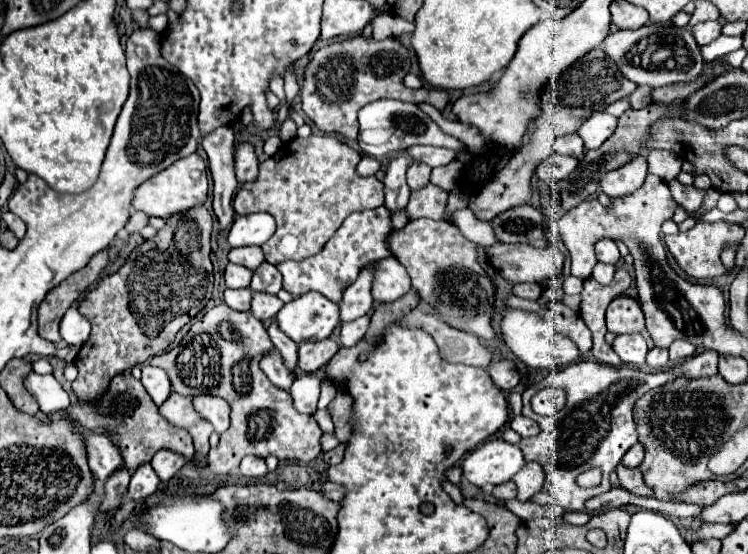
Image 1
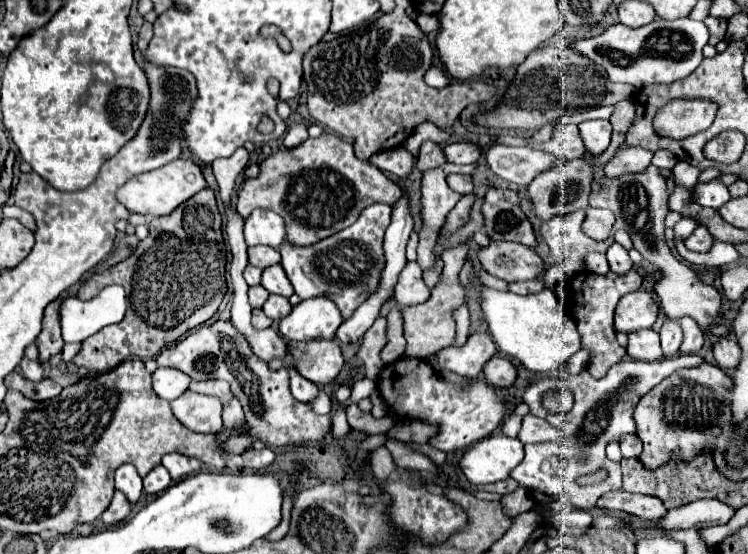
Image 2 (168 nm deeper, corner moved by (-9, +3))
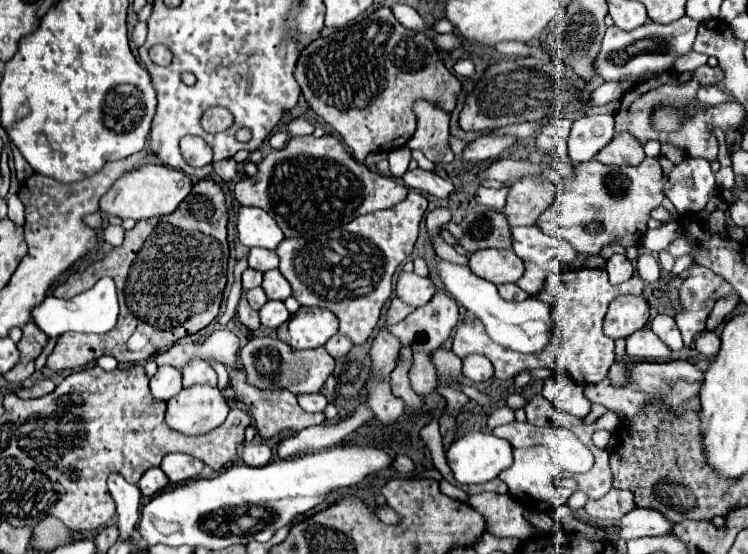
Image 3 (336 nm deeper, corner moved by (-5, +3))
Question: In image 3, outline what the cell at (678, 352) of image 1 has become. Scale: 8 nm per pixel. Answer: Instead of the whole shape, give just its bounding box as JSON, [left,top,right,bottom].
[676,264,732,346]

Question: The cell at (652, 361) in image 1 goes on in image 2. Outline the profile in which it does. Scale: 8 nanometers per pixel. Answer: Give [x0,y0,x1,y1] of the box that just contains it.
[660,320,682,358]

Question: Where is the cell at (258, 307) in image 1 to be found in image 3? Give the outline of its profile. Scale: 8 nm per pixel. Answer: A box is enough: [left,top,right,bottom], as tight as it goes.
[260,300,290,328]

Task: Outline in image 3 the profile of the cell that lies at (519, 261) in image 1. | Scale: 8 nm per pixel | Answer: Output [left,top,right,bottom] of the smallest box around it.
[470,248,524,284]

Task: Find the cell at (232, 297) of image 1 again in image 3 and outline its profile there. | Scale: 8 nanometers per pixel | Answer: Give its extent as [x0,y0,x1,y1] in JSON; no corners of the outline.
[246,286,266,310]

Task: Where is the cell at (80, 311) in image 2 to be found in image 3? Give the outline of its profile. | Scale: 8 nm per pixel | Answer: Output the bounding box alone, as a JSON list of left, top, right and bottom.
[32,278,118,338]

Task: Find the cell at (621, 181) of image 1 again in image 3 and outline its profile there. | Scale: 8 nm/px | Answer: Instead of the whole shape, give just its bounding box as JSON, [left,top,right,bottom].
[596,134,644,166]

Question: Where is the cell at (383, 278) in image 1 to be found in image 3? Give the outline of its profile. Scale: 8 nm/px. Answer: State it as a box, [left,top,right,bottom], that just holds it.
[396,272,434,308]

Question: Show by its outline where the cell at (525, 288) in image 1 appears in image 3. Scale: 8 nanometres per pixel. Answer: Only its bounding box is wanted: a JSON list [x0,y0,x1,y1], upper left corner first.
[498,284,528,302]

